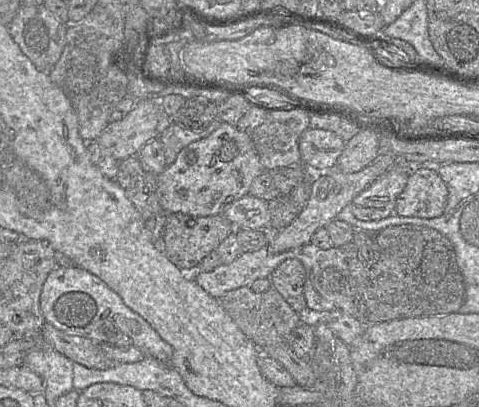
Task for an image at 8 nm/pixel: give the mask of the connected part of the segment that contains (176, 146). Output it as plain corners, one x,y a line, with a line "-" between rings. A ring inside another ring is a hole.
215,119
205,129
194,131
184,128
175,122
171,122
159,135
158,139
164,147
164,154
167,166
171,165
178,153
190,143
210,135
217,129
222,121

